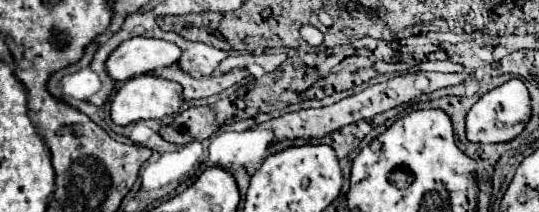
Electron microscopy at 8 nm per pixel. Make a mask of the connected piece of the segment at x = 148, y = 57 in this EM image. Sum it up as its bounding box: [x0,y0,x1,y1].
[106,37,180,81]

